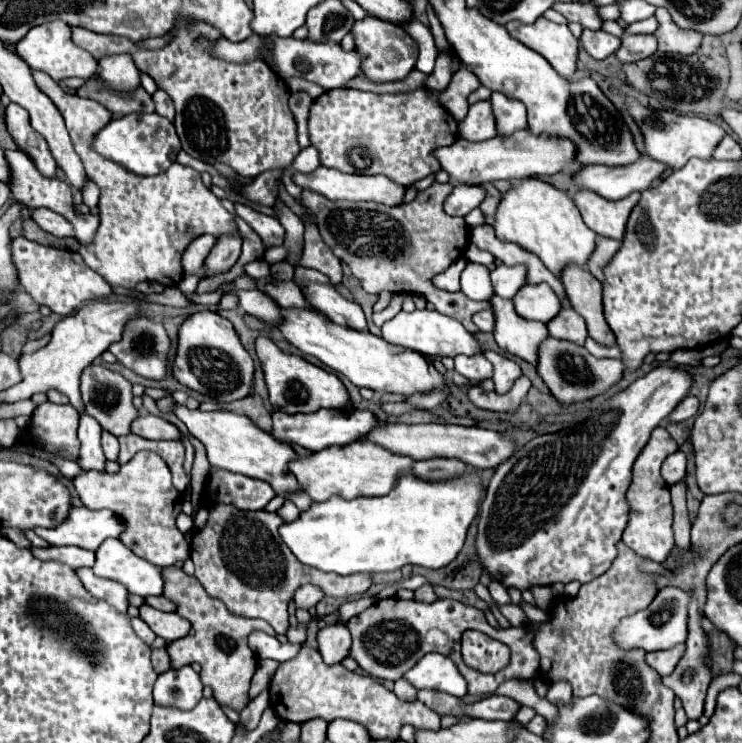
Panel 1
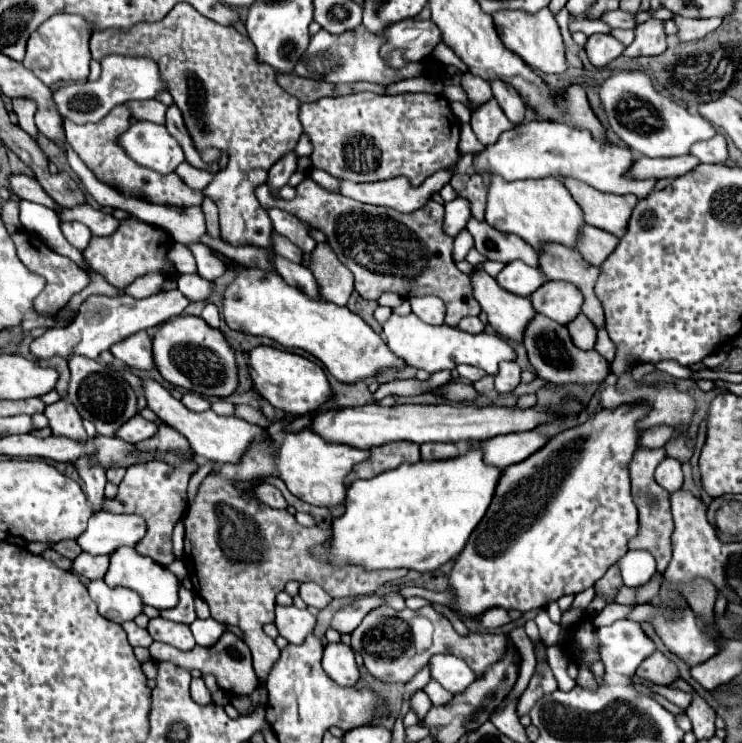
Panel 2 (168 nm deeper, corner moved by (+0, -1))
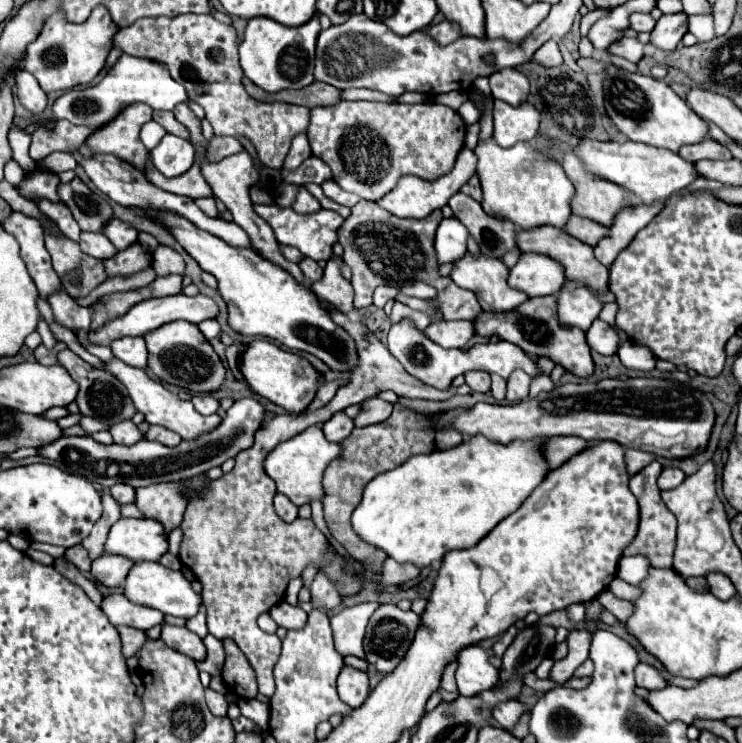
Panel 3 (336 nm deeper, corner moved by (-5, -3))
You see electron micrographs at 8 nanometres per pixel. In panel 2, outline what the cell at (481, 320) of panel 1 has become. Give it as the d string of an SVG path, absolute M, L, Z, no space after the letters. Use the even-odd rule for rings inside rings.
M463 317L457 327L463 329L463 331L467 331L467 333L481 333L485 325L481 323L479 317Z

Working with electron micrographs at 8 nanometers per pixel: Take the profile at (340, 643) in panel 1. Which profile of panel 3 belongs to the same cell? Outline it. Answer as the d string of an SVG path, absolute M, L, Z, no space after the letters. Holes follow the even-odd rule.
M346 665L338 675L338 695L340 695L340 699L348 707L356 709L366 701L368 693L370 693L368 675Z

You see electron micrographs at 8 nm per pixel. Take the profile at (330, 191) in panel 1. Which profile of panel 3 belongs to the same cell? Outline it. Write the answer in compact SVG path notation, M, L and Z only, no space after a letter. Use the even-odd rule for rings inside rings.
M464 147L464 149L458 153L456 165L454 165L454 169L452 169L450 173L446 173L444 177L438 177L436 181L420 181L418 177L412 177L412 175L402 177L402 179L396 183L394 191L390 191L386 197L382 197L382 199L378 201L378 205L384 207L386 211L390 211L390 213L396 215L396 217L424 219L424 217L428 217L432 211L442 209L442 207L448 203L448 199L450 199L474 173L476 173L476 155L474 155L474 151L470 151L468 147Z

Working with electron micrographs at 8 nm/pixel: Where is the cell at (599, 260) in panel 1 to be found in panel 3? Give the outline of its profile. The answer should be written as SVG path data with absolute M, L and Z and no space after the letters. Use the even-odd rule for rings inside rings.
M576 215L568 219L568 225L564 229L568 235L576 237L578 241L584 241L590 247L594 247L602 237L608 235L606 225L596 225L596 221L588 221L586 217L576 217Z

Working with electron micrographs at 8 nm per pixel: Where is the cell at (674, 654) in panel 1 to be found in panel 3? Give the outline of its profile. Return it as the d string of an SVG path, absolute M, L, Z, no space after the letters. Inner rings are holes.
M646 663L636 665L634 677L636 677L636 685L644 687L644 689L662 689L662 687L666 687L662 675L652 665L646 665Z

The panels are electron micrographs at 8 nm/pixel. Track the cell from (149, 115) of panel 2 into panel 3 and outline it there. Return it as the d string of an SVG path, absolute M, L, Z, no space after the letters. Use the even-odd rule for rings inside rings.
M160 111L160 113L154 113L154 121L160 123L168 133L178 135L178 137L182 137L182 139L190 139L188 129L186 129L182 123L176 121L176 117L174 117L172 111Z

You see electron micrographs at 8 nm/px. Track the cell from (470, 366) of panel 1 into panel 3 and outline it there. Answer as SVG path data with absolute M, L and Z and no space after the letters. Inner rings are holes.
M468 371L464 377L466 377L466 385L472 391L490 393L490 373L484 373L484 371Z

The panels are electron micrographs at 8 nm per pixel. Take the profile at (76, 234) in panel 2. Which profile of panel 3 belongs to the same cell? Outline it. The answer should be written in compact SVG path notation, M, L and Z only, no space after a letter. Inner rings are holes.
M82 233L80 247L86 255L92 255L96 259L110 259L118 251L104 233Z

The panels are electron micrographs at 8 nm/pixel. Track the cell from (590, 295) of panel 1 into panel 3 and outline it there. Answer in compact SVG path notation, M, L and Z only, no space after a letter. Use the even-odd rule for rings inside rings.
M544 225L544 229L516 229L516 245L520 247L522 253L536 251L536 253L542 253L542 255L548 255L548 257L560 261L566 269L566 277L586 285L590 291L594 291L594 293L608 291L608 269L604 269L604 265L600 265L600 261L596 261L590 245L576 241L564 229L552 229L550 225Z

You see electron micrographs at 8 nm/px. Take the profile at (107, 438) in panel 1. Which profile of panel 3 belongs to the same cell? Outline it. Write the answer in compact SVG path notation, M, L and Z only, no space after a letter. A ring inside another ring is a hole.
M114 485L112 489L108 489L110 495L118 501L118 505L126 505L126 503L134 503L136 493L130 485Z

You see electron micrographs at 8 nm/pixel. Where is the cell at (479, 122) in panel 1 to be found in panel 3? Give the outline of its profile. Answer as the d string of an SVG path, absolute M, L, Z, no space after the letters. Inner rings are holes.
M494 101L494 139L502 147L512 147L518 141L530 141L536 137L540 125L540 113L524 101L518 107L506 101Z

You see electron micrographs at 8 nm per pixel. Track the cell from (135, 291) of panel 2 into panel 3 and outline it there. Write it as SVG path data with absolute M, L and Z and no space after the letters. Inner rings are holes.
M158 245L158 249L152 253L152 267L154 267L154 257L156 257L156 275L184 273L184 259L174 249Z

